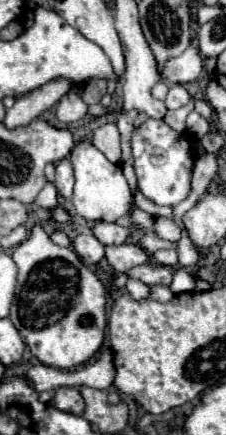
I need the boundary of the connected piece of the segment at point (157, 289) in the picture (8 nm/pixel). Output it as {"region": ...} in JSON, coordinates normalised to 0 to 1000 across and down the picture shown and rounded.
{"region":[[[668,655],[659,664],[668,664],[668,674],[659,674],[659,687],[677,687],[677,692],[739,697],[739,692],[765,683],[765,674],[748,669],[748,660],[730,660],[730,655]]]}

